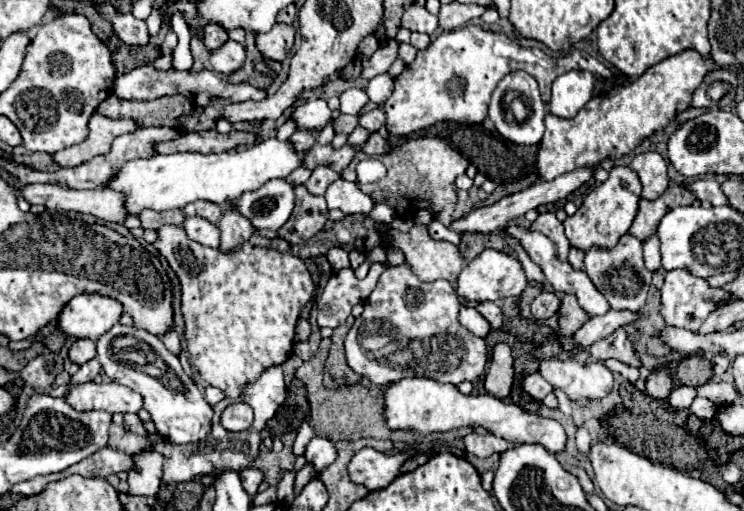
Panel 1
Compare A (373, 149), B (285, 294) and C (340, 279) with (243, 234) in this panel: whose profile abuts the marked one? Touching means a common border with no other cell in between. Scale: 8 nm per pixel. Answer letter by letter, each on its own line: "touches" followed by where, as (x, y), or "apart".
A: apart
B: touches (233, 248)
C: apart

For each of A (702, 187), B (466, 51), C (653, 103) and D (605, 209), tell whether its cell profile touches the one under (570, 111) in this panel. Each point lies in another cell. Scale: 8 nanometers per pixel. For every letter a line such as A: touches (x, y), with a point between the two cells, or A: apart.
A: apart
B: touches (551, 87)
C: touches (568, 117)
D: apart

